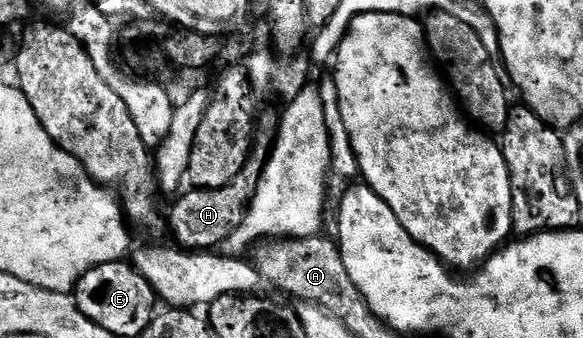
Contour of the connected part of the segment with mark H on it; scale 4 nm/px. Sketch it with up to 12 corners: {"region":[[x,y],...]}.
{"region":[[279,118],[257,122],[245,168],[220,190],[174,199],[178,245],[211,252],[243,223],[263,175]]}

